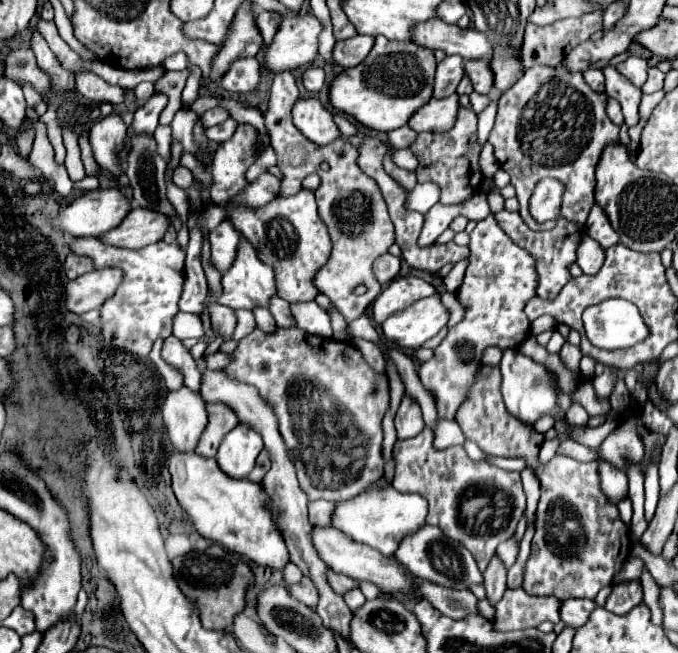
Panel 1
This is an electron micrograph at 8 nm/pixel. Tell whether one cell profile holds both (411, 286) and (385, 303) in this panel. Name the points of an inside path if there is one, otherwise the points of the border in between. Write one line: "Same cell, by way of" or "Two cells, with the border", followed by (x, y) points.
Same cell, by way of (407, 293), (390, 297)

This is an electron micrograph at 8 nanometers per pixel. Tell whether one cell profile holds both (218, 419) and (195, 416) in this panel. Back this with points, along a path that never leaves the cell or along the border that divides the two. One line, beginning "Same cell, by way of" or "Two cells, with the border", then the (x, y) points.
Two cells, with the border (195, 452), (200, 436), (208, 425), (206, 402)

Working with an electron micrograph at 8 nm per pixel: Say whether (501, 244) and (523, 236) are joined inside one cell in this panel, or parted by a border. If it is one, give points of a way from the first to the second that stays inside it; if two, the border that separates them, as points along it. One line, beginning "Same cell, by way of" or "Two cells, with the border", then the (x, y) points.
Two cells, with the border (494, 214), (497, 223), (503, 228), (503, 231), (535, 260), (535, 271), (538, 275), (536, 296)

